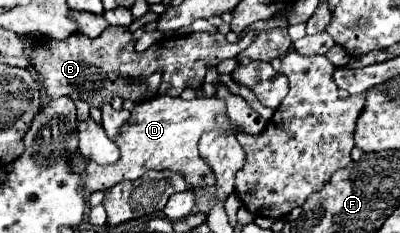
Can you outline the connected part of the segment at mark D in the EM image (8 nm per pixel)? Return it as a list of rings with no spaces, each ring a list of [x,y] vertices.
[[[157,96],[147,102],[139,102],[131,110],[131,118],[127,120],[127,128],[119,134],[119,140],[115,140],[121,158],[115,164],[99,166],[95,160],[85,158],[85,190],[91,192],[105,192],[111,186],[123,182],[123,180],[135,180],[143,176],[147,170],[171,170],[179,172],[183,180],[191,186],[213,186],[215,176],[211,174],[211,168],[203,162],[197,150],[197,142],[201,134],[215,124],[217,116],[225,116],[225,102],[219,98],[193,98],[193,100],[181,100],[171,96]]]

